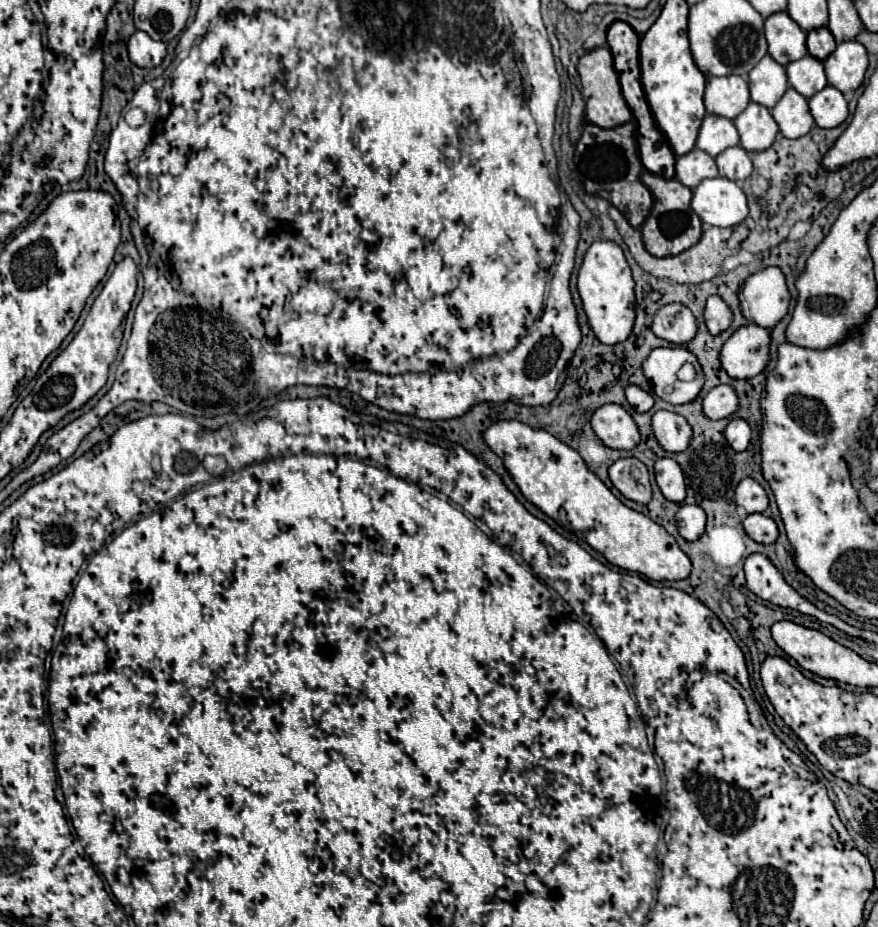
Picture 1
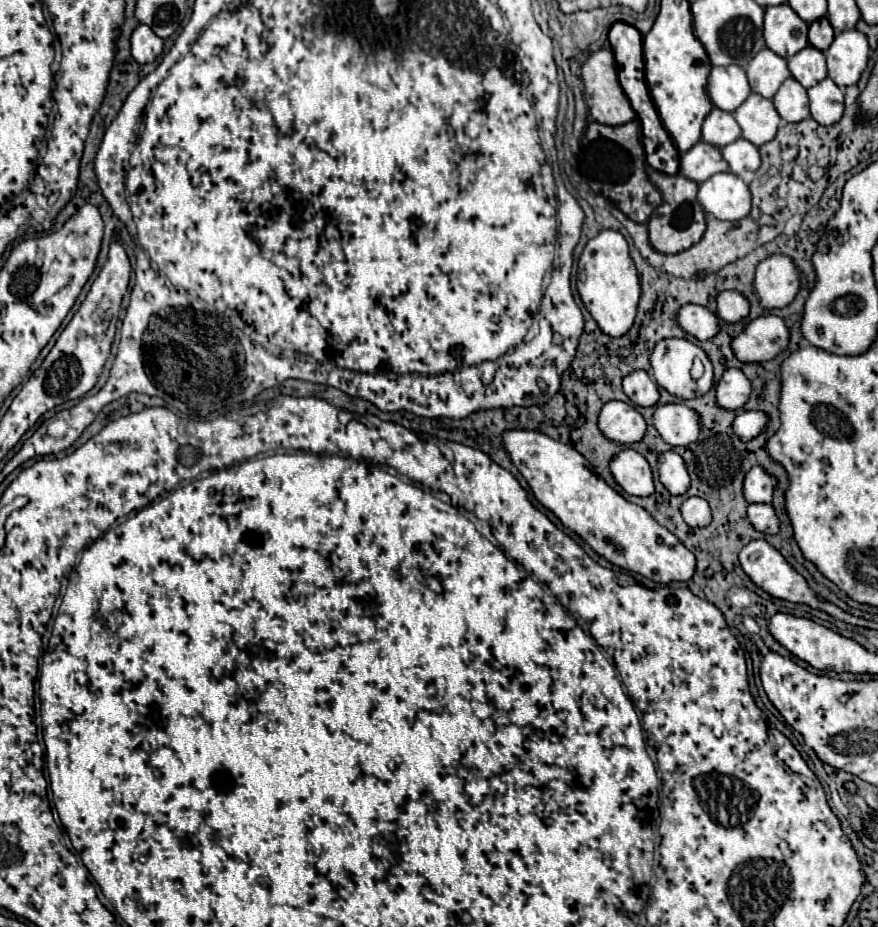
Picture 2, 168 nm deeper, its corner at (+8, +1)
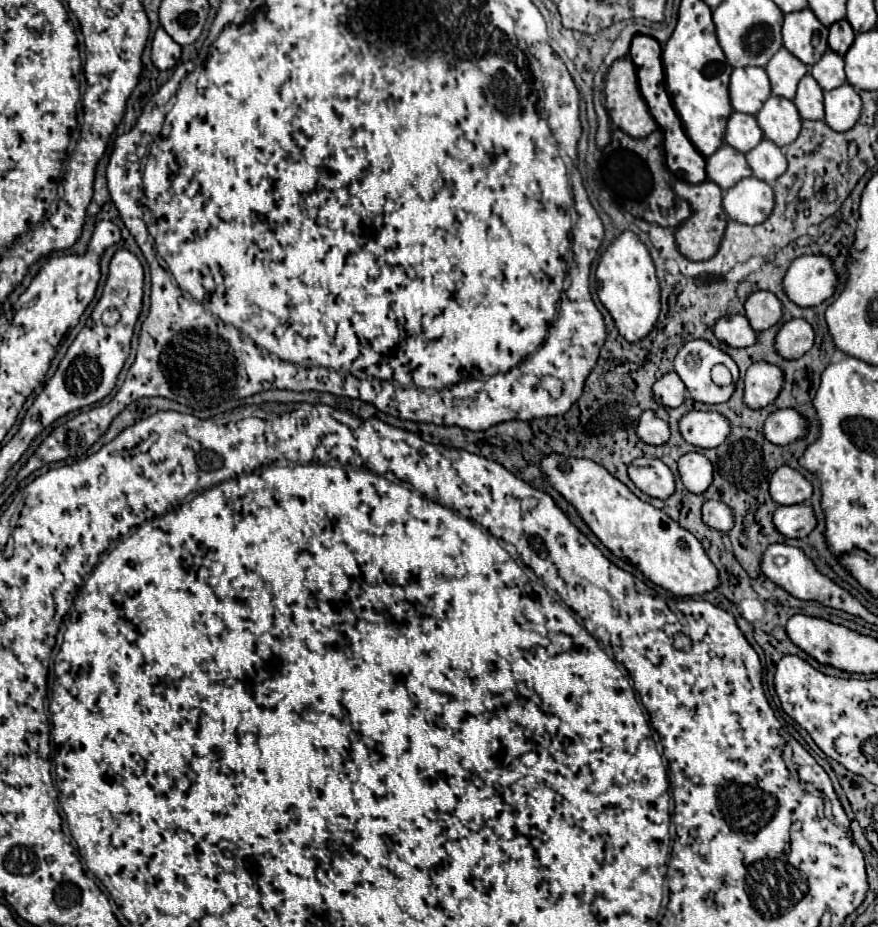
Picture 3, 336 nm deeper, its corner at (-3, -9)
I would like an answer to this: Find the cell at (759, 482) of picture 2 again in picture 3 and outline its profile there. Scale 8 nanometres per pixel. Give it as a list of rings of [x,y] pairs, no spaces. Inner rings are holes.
[[[781,466],[769,482],[769,492],[777,504],[789,506],[809,500],[813,494],[813,484],[791,466]]]

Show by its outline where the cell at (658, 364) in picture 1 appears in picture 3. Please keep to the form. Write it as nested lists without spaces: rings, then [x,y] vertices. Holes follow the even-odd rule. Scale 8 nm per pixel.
[[[703,338],[691,340],[679,350],[675,358],[675,372],[685,382],[691,398],[705,404],[727,402],[735,392],[735,382],[739,378],[735,360],[727,352],[723,352],[719,346],[713,346]],[[715,364],[725,364],[733,372],[731,386],[717,386],[711,380],[711,368]]]

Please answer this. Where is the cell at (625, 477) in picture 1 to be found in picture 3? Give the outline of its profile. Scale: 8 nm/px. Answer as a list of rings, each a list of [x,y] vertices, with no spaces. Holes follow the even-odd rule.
[[[637,458],[629,466],[629,478],[651,498],[669,498],[675,492],[675,478],[667,464],[657,458]]]

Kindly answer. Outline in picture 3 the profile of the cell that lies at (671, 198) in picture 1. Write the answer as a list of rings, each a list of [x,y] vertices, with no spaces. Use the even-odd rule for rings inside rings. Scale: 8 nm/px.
[[[675,180],[673,184],[677,196],[681,196],[683,200],[687,200],[691,204],[691,216],[675,230],[675,238],[677,238],[677,246],[681,250],[681,254],[689,260],[709,260],[717,254],[719,244],[723,240],[725,228],[727,228],[727,214],[721,206],[721,188],[711,182],[699,182],[699,184],[691,184],[691,182],[683,182],[683,180]]]

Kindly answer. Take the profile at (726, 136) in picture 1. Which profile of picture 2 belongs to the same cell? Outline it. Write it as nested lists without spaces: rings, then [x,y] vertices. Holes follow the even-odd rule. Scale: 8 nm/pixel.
[[[712,108],[712,112],[704,118],[702,124],[702,140],[710,146],[724,148],[736,138],[740,138],[740,128],[734,116],[720,108]]]

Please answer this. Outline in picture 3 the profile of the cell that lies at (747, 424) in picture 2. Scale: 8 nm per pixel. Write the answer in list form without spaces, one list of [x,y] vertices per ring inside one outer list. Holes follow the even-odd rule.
[[[795,408],[777,410],[765,422],[765,438],[769,438],[769,442],[773,444],[785,446],[805,436],[807,436],[807,418]]]

